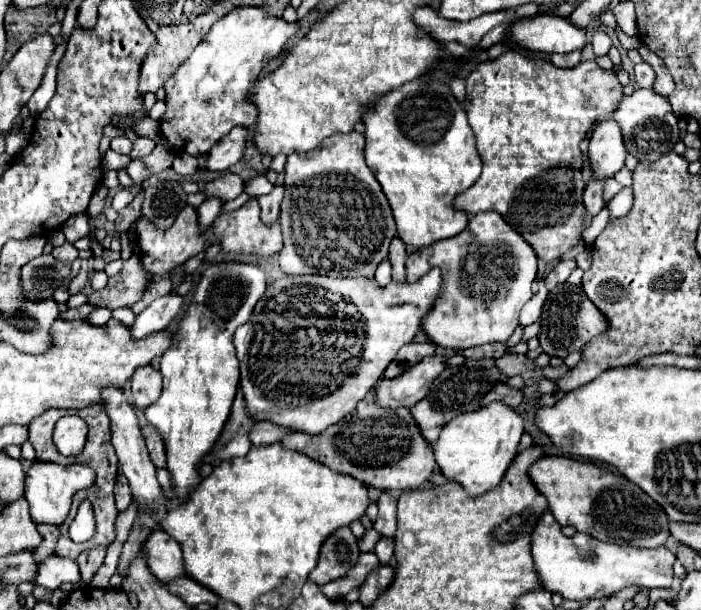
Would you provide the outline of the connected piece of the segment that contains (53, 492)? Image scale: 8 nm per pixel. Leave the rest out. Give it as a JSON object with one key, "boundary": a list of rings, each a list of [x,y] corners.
{"boundary":[[[34,462],[34,466],[26,472],[26,500],[30,504],[30,516],[36,524],[62,524],[68,518],[72,496],[78,490],[92,486],[94,472],[84,464],[54,464],[54,462]]]}

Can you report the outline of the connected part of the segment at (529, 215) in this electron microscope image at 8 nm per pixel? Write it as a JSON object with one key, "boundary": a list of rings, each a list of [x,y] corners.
{"boundary":[[[508,50],[494,60],[478,64],[466,80],[466,114],[474,130],[484,168],[476,184],[456,196],[456,208],[470,216],[484,210],[496,210],[534,248],[540,260],[546,264],[560,260],[578,242],[582,242],[582,234],[586,230],[582,178],[584,156],[580,152],[580,142],[594,124],[614,116],[622,98],[622,84],[614,70],[600,68],[596,60],[580,62],[574,68],[558,68],[544,58],[526,56],[520,50]]]}

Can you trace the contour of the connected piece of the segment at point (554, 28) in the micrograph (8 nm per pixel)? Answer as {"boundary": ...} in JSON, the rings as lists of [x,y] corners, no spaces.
{"boundary":[[[542,14],[532,20],[520,20],[512,26],[510,38],[532,52],[574,52],[586,46],[586,30],[568,18]]]}

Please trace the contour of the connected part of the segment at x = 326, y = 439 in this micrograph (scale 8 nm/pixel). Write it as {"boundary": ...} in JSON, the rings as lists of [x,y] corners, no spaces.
{"boundary":[[[368,400],[358,404],[356,418],[334,424],[320,434],[288,434],[282,438],[282,444],[286,448],[306,452],[306,456],[328,464],[328,468],[350,474],[380,490],[416,490],[424,486],[438,468],[432,446],[424,440],[420,426],[406,406],[380,408],[376,402]]]}

